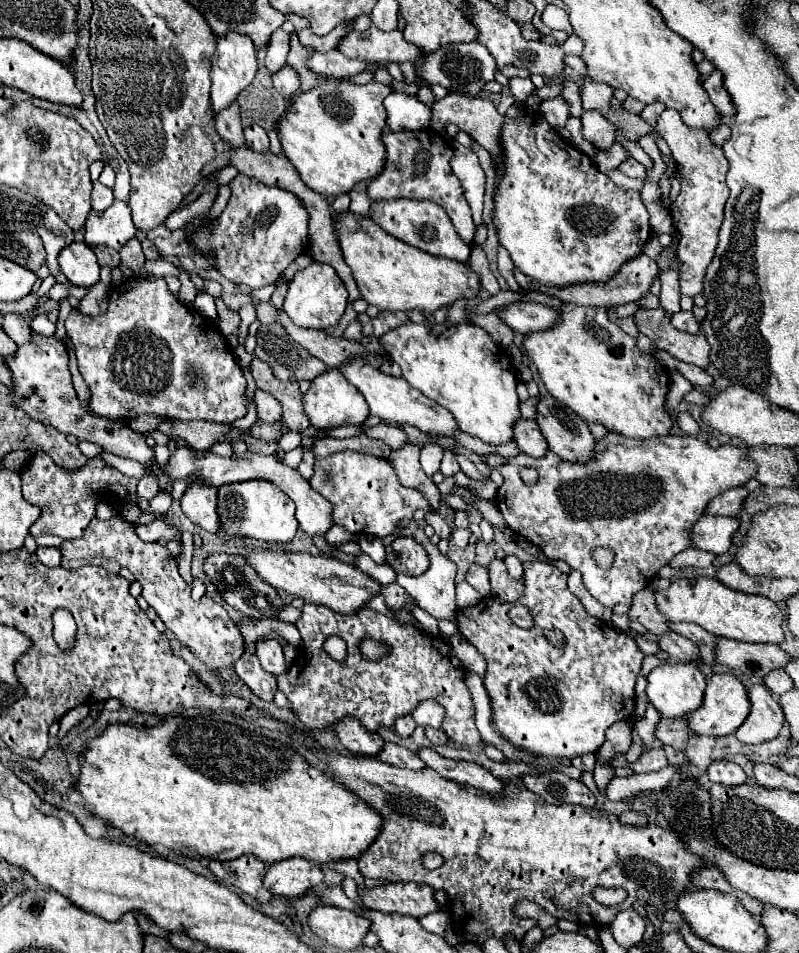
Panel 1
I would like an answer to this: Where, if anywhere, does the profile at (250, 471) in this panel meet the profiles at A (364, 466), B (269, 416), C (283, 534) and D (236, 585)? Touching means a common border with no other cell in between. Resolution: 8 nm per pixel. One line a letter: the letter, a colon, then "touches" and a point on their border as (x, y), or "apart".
A: touches (323, 498)
B: apart
C: touches (273, 484)
D: apart

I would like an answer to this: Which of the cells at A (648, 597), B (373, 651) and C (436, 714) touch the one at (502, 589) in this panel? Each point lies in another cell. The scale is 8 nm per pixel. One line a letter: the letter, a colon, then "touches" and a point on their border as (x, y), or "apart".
A: apart
B: apart
C: apart

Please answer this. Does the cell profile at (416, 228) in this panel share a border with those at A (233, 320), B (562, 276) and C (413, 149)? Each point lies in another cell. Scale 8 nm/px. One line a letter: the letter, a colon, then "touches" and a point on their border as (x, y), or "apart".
A: apart
B: apart
C: touches (435, 204)

